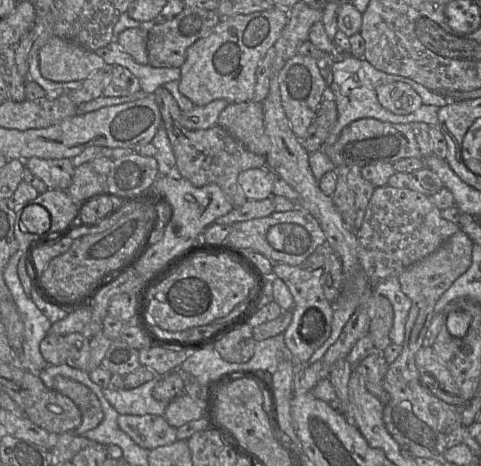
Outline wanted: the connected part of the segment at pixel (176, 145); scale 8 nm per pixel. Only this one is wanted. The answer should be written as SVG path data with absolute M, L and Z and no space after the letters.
M164 86L159 87L152 97L159 107L162 126L168 134L180 175L196 187L215 184L223 191L234 208L243 205L247 199L237 178L241 172L248 169L266 167L265 156L252 153L239 140L218 125L204 130L190 130L182 126L182 111Z

